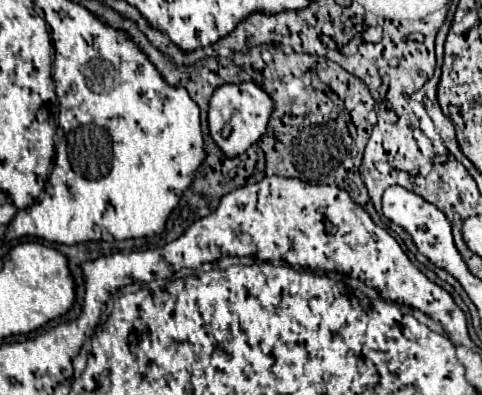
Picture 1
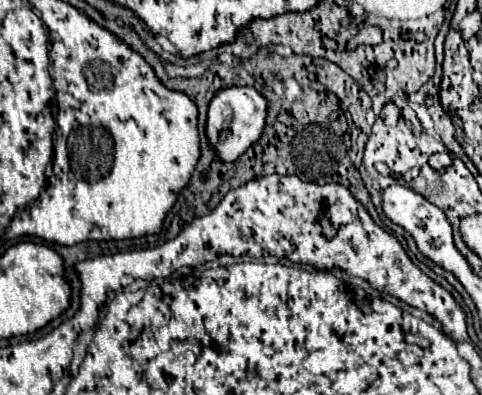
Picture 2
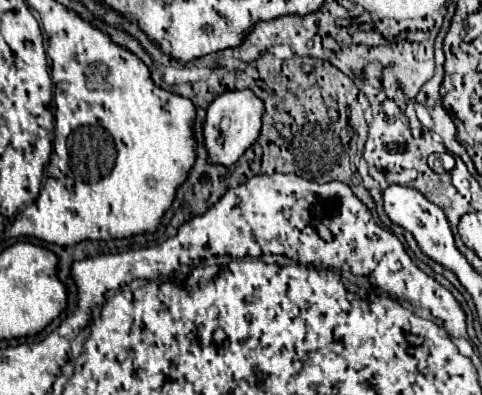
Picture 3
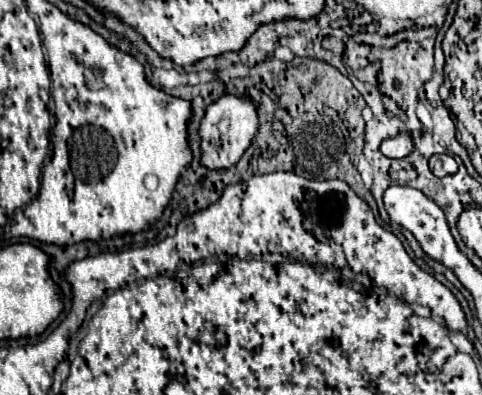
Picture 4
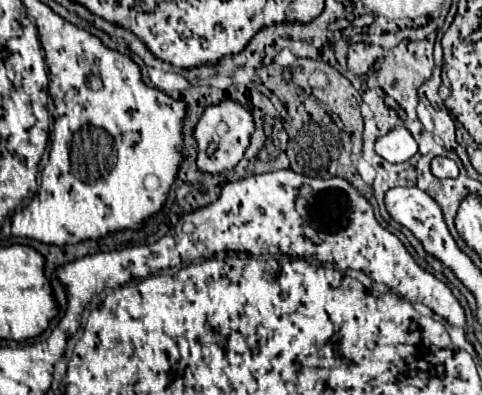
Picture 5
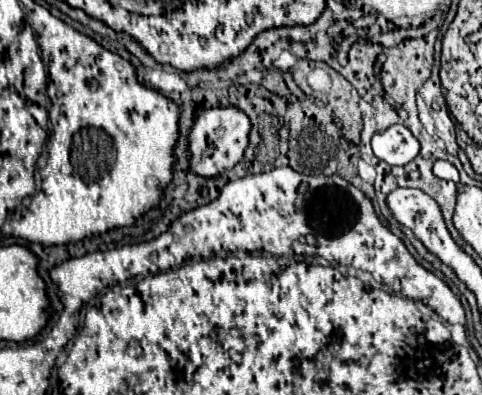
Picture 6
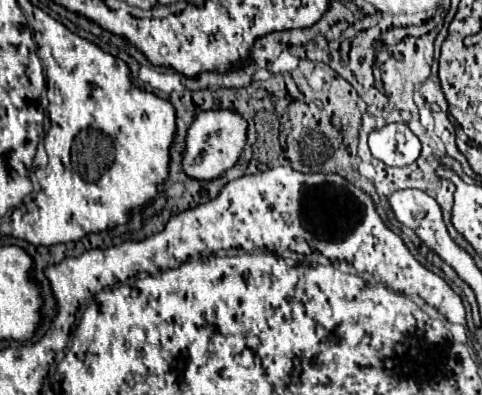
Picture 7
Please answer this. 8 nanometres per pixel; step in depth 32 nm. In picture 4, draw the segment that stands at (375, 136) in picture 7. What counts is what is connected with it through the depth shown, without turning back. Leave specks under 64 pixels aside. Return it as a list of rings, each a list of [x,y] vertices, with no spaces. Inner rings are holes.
[[[398,134],[396,138],[388,138],[388,140],[384,140],[382,142],[382,146],[380,146],[380,150],[386,154],[386,156],[390,156],[390,158],[402,158],[402,156],[408,156],[410,152],[412,152],[412,140],[410,140],[410,136],[408,134]]]

